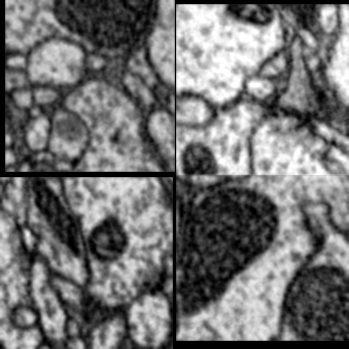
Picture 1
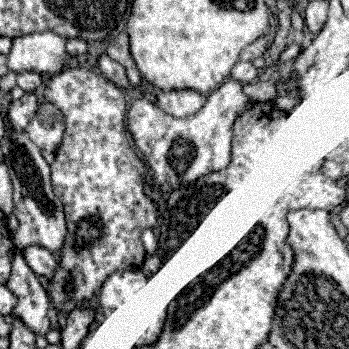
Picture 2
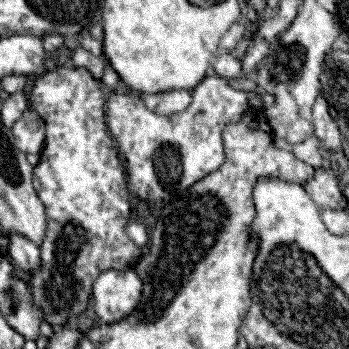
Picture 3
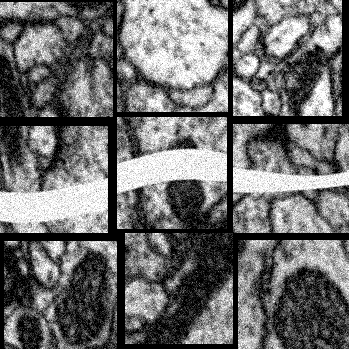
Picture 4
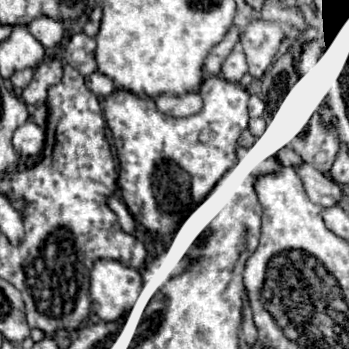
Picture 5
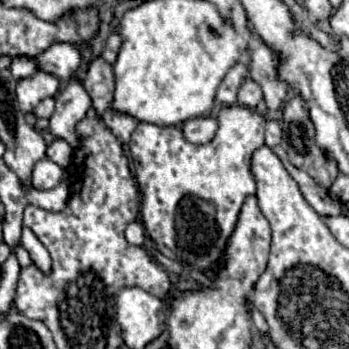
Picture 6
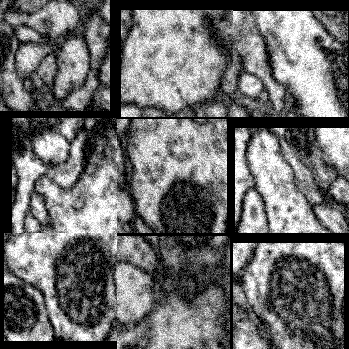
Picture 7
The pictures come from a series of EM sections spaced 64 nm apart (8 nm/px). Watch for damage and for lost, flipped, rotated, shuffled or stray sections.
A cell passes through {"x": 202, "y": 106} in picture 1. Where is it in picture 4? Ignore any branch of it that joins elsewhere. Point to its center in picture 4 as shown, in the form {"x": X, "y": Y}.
{"x": 201, "y": 95}

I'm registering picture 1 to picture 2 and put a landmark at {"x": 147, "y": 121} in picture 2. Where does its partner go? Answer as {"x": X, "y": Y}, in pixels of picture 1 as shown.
{"x": 165, "y": 129}

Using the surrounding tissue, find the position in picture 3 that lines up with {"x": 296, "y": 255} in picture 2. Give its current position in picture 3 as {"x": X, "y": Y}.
{"x": 273, "y": 236}

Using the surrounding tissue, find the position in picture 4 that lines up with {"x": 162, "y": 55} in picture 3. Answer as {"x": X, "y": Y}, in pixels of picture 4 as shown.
{"x": 183, "y": 49}

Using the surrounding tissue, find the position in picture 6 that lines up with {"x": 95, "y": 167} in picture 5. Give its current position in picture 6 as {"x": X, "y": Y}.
{"x": 121, "y": 201}

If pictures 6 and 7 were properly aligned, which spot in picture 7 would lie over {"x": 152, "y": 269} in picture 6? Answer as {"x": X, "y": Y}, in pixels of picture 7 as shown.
{"x": 144, "y": 248}

